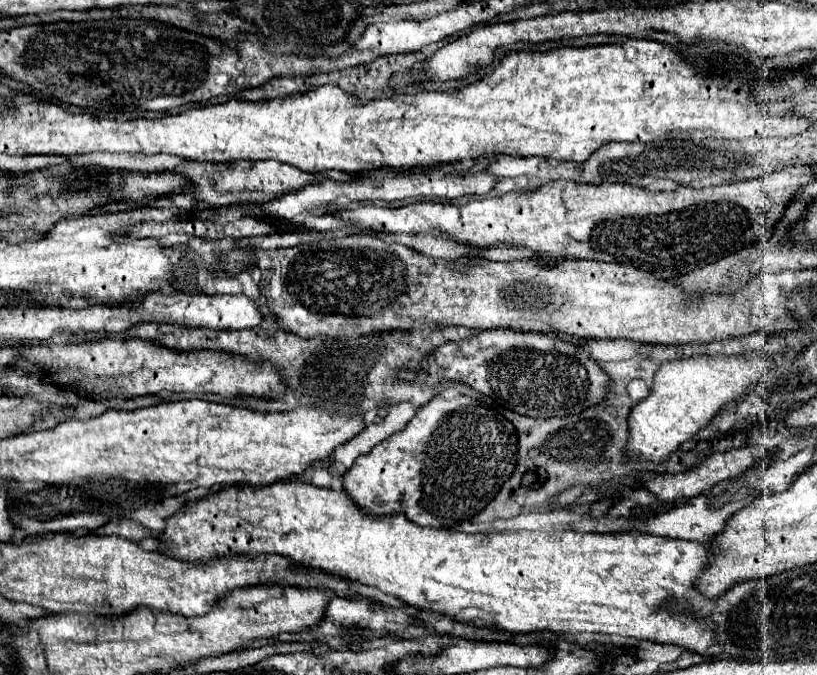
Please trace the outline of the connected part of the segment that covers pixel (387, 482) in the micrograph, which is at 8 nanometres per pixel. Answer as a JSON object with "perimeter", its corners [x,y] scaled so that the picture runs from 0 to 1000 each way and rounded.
{"perimeter":[[[532,585],[510,609],[510,615],[496,630],[493,639],[481,641],[471,653],[461,656],[452,671],[435,680],[432,692],[422,701],[420,724],[439,751],[454,763],[493,760],[501,772],[515,781],[552,784],[557,775],[576,772],[584,766],[606,739],[616,716],[628,704],[630,692],[633,636],[623,621],[608,618],[606,609],[569,585],[562,585],[557,591]]]}

